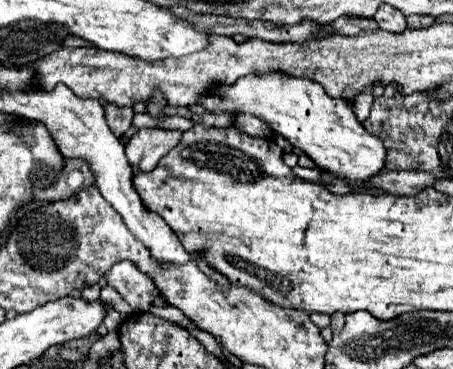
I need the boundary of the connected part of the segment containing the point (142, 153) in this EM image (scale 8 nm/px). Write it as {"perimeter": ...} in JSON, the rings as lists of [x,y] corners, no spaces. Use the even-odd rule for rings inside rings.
{"perimeter":[[[147,128],[137,130],[137,134],[127,142],[125,154],[135,172],[151,172],[157,162],[181,140],[179,130]]]}

